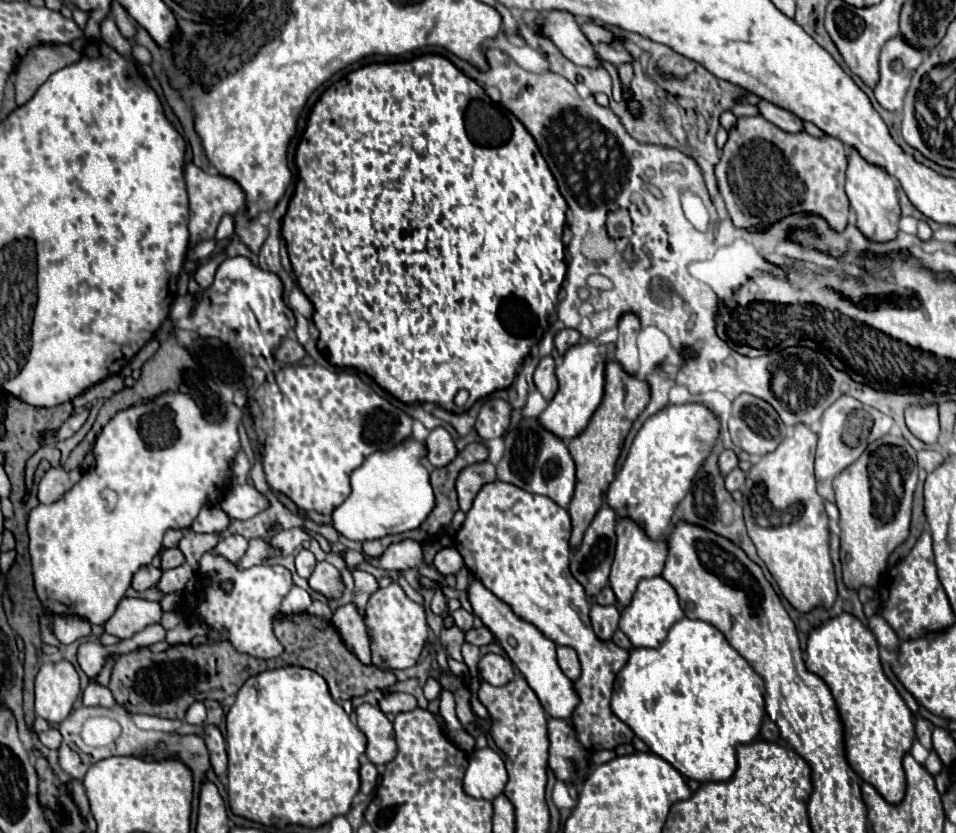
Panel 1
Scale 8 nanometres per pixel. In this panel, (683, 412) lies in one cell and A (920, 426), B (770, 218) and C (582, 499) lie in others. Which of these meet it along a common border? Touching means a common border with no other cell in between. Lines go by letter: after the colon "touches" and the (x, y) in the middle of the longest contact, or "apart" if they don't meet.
A: apart
B: apart
C: touches (608, 486)

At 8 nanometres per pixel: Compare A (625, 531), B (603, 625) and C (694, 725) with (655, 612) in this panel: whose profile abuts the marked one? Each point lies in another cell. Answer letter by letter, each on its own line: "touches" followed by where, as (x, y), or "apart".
A: touches (636, 588)
B: touches (619, 619)
C: touches (663, 641)

